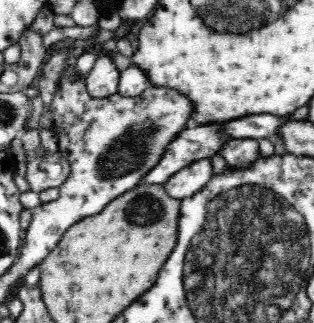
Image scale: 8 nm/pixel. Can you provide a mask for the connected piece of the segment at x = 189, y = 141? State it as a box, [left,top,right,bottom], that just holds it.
[143,125,228,184]

